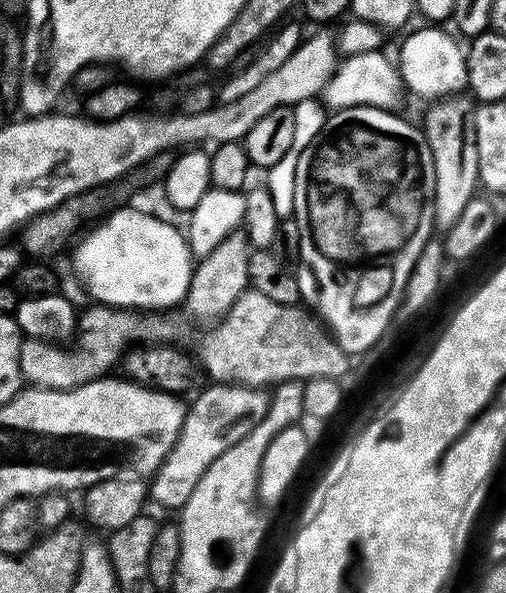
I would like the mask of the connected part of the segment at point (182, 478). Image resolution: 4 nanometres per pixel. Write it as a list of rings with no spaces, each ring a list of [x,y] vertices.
[[[214,382],[208,386],[210,387],[189,405],[175,446],[149,483],[149,499],[166,508],[176,510],[183,507],[210,463],[248,434],[268,409],[269,395],[257,389],[236,383]]]

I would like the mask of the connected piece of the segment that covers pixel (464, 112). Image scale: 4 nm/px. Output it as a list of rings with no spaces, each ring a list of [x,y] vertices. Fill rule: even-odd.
[[[440,98],[427,105],[428,113],[424,116],[424,136],[428,139],[428,152],[432,155],[432,172],[436,175],[436,200],[434,199],[434,220],[444,230],[454,227],[456,220],[466,208],[466,204],[477,195],[480,184],[480,163],[476,130],[470,123],[470,108],[464,98]]]

